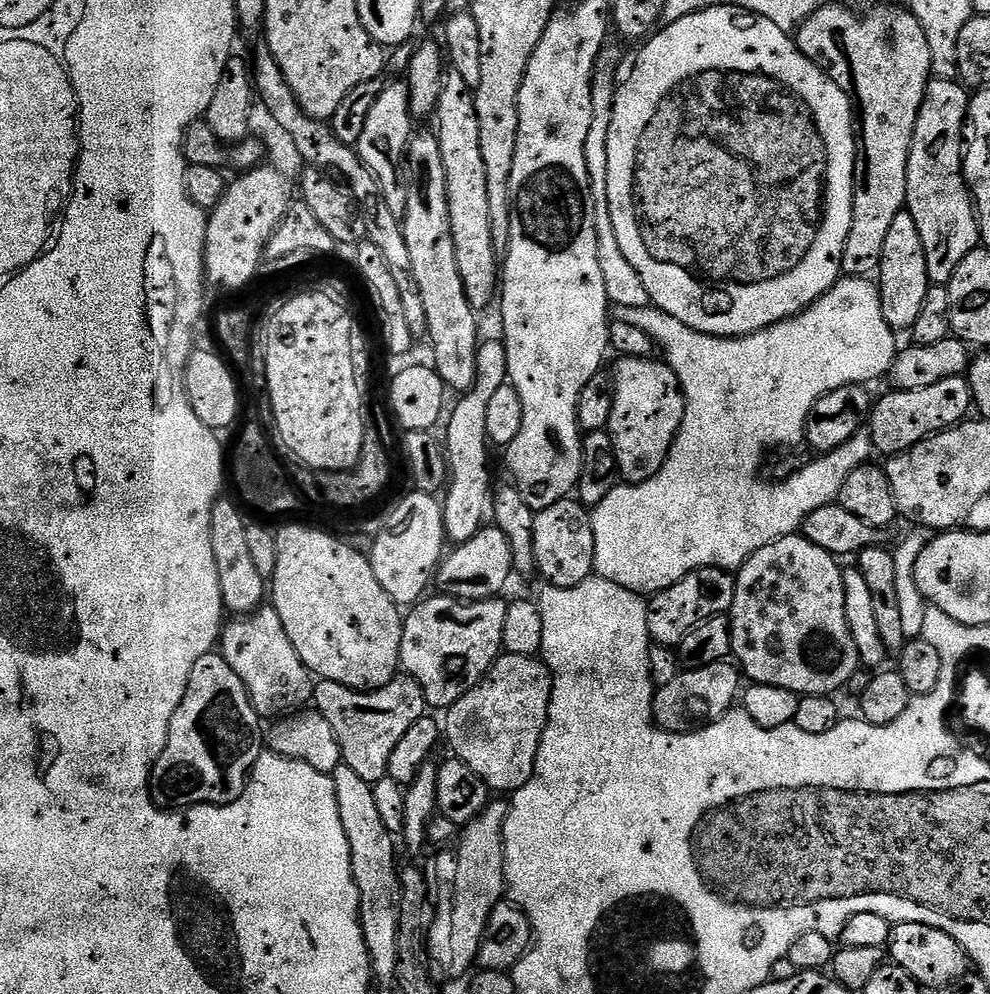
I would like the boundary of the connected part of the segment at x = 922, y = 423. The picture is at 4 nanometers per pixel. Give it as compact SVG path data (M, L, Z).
M964 376L942 378L942 382L934 382L934 386L926 386L923 390L892 390L889 393L889 396L873 403L866 421L866 430L872 436L873 449L877 453L885 452L885 457L888 458L905 452L907 448L920 444L937 432L956 427L974 408L972 391Z

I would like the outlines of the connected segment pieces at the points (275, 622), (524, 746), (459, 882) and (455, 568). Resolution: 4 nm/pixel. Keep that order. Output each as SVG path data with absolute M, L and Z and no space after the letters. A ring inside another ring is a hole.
M271 606L261 607L255 614L240 614L229 619L218 637L218 652L230 670L241 678L261 719L272 720L291 713L307 705L315 695L313 677L302 658L298 658L298 650L294 650L282 618L278 618Z
M502 654L492 663L492 669L488 675L475 684L466 694L462 694L462 698L458 698L458 702L454 702L446 709L445 720L442 720L442 736L452 747L451 755L457 760L466 762L466 766L470 766L470 770L474 770L474 774L478 774L478 778L482 778L482 782L486 782L486 786L496 794L511 794L517 792L522 786L526 786L526 782L530 782L530 778L534 774L534 762L538 758L538 746L540 739L544 733L544 728L548 724L548 707L550 706L550 698L552 697L552 673L548 671L548 667L544 665L543 659L536 656L510 656Z
M504 798L489 802L478 818L463 825L455 847L441 851L436 860L436 913L432 929L426 932L426 952L448 976L460 976L476 964L486 922L505 895L503 835L508 805Z
M485 526L478 534L474 534L474 538L465 544L455 545L441 559L434 584L440 587L437 589L443 595L453 596L456 600L490 600L501 595L500 591L507 586L511 576L514 576L514 569L506 534L502 534L502 530L495 526Z

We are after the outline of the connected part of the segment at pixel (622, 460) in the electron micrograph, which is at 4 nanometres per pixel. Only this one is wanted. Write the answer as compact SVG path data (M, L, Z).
M625 356L615 362L616 369L611 369L610 372L614 406L610 410L606 431L612 443L612 457L616 460L617 473L629 484L641 484L654 478L654 474L658 474L659 468L666 462L670 446L682 426L684 392L674 370L670 370L670 366L665 364L663 359Z

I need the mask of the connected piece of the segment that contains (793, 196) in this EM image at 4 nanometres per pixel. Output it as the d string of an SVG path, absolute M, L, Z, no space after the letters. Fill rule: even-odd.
M718 6L695 12L686 18L678 18L678 22L664 24L648 42L649 44L641 50L640 57L637 58L636 65L632 68L632 73L625 80L623 77L622 83L617 87L616 101L612 107L610 134L606 142L606 194L610 202L610 218L614 222L614 234L618 234L618 246L622 246L622 254L626 254L626 262L630 262L630 266L634 266L634 270L638 270L638 278L642 278L642 286L646 286L646 294L655 307L666 310L666 314L674 314L674 318L678 318L678 322L686 322L686 326L711 336L721 338L753 336L758 330L769 328L778 322L789 320L791 316L796 316L799 312L806 311L818 298L826 295L835 286L837 280L841 279L842 254L846 246L846 238L852 229L852 187L856 185L858 141L852 115L852 103L817 64L810 62L810 58L806 58L806 54L802 54L798 50L795 39L789 33L774 26L774 22L770 22L770 18L756 16L741 8Z

